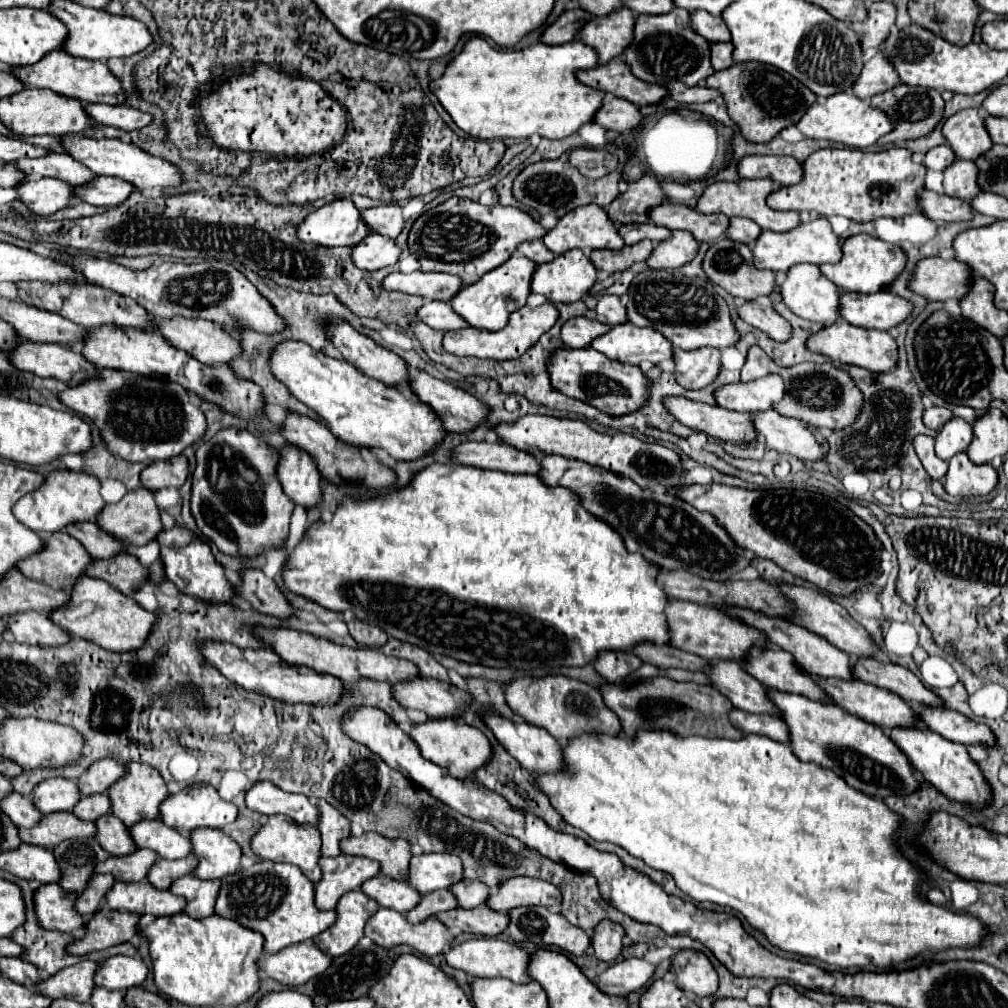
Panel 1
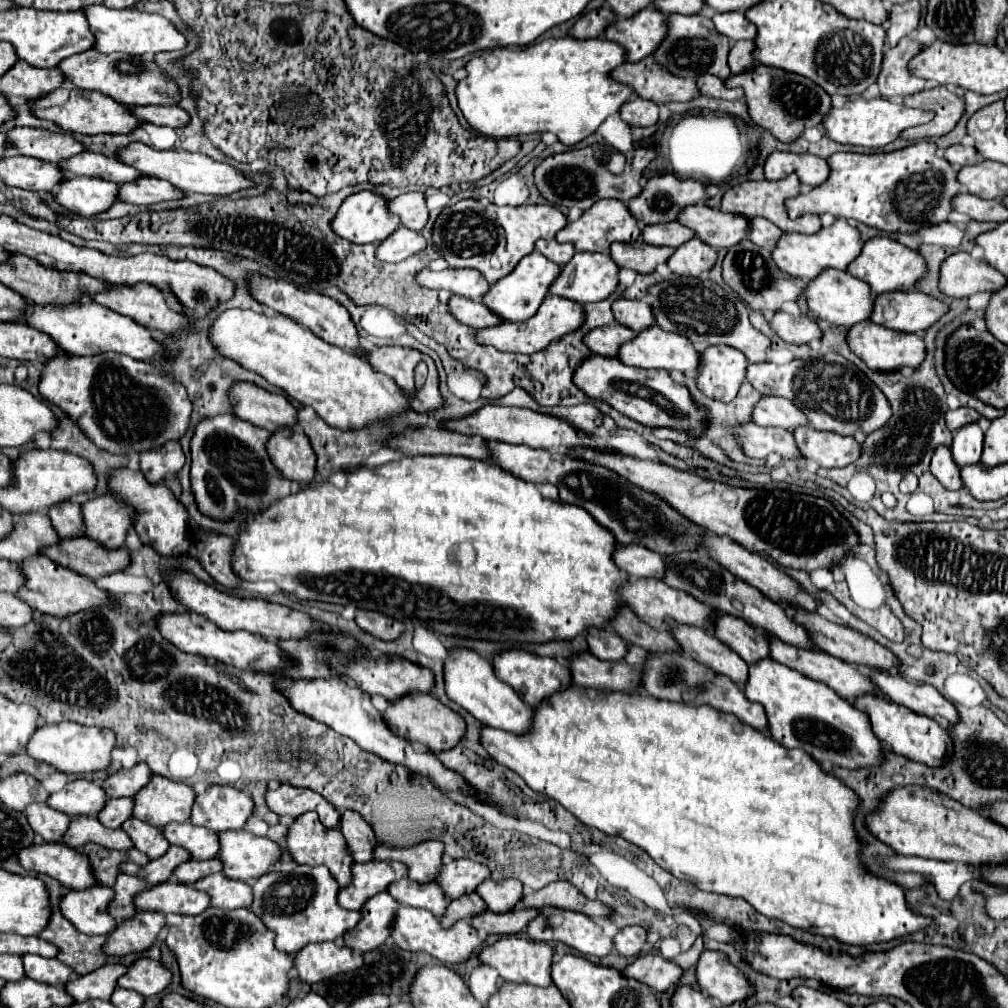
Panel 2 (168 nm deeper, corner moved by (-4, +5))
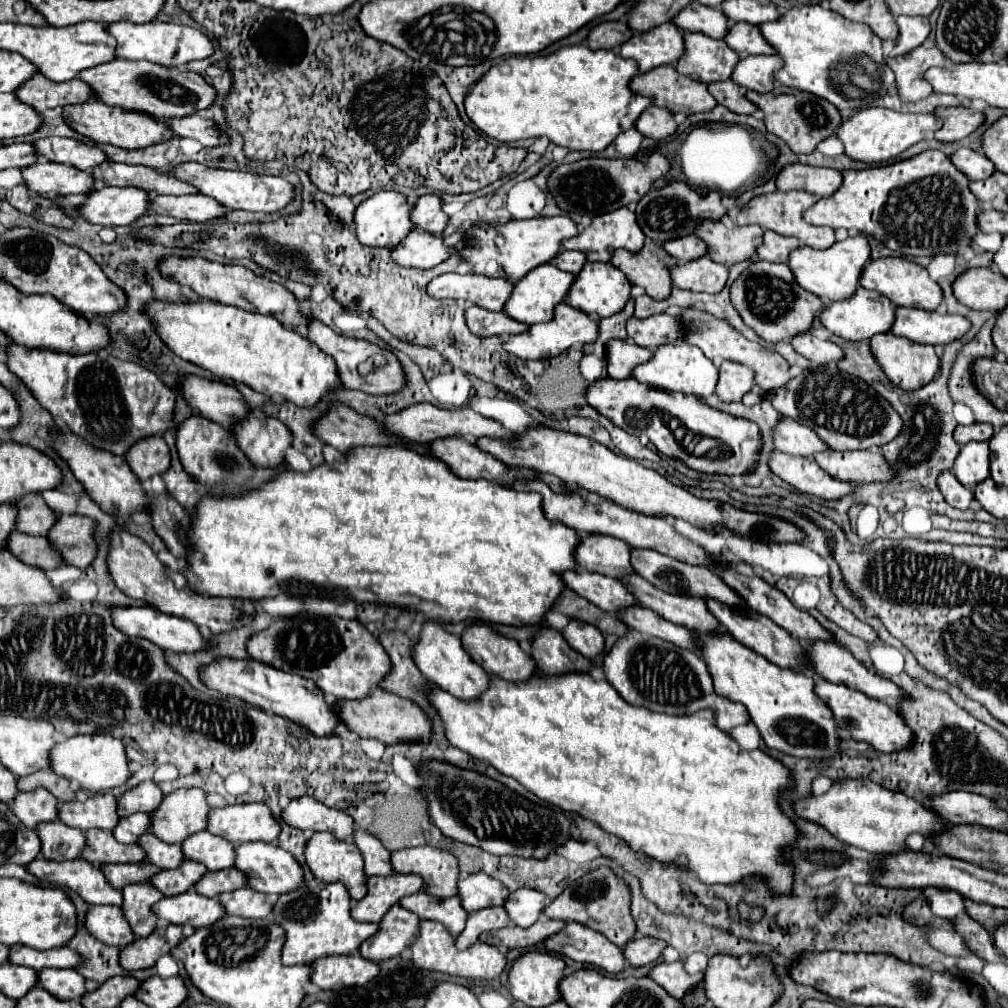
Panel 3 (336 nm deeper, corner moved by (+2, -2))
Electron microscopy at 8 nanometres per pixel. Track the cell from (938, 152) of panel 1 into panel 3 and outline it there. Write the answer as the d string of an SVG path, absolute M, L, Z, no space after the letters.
M958 149L956 155L952 157L952 163L966 173L972 181L980 181L980 179L988 179L996 169L994 163L980 151L974 149Z

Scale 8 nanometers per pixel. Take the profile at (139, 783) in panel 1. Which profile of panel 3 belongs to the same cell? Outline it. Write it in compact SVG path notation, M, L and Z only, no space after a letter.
M178 789L164 797L160 807L150 813L150 833L166 843L178 843L198 831L206 831L210 805L204 789Z

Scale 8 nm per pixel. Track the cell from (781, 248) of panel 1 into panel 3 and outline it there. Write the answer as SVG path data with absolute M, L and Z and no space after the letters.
M864 235L858 237L848 237L844 241L838 241L836 245L832 245L830 249L818 251L812 247L802 247L792 251L788 265L794 271L796 281L808 289L810 293L824 297L826 303L834 303L834 301L842 301L854 295L854 291L858 289L858 281L860 275L866 267L866 263L870 261L870 245L868 239Z

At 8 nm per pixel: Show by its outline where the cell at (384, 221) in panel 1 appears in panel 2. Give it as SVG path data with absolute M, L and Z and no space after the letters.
M408 192L400 194L398 198L388 202L388 208L392 214L400 218L400 224L420 232L428 220L428 210L424 204L424 196L420 192Z

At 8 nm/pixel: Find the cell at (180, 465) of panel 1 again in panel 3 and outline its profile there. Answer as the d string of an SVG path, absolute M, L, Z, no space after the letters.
M146 437L124 455L130 469L140 481L148 481L156 473L164 473L170 467L170 451L162 437Z

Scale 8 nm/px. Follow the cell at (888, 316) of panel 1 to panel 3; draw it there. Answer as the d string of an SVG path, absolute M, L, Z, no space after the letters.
M898 307L892 333L906 337L914 343L948 345L948 343L964 337L970 331L970 327L972 327L972 323L962 315Z

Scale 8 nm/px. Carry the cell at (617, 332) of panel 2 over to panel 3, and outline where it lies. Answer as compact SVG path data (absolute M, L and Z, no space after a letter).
M614 339L608 343L608 375L612 379L630 379L632 371L650 361L652 351L632 341Z

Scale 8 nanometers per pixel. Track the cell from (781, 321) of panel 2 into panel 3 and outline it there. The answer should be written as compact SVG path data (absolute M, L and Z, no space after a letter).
M812 333L796 335L794 341L790 341L790 343L792 343L792 347L800 355L804 355L810 361L814 361L816 365L838 363L840 359L844 359L844 351L836 343L832 343L832 341L820 341Z

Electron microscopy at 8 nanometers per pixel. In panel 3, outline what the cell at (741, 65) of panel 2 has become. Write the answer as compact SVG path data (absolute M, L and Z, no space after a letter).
M750 55L746 59L740 59L732 81L740 87L758 91L758 93L770 93L776 87L774 73L782 69L782 57L776 55Z

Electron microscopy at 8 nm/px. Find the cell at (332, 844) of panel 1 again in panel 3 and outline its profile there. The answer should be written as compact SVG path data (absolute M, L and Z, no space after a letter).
M358 829L354 833L354 843L360 847L364 855L364 871L368 875L388 877L394 873L392 863L390 863L390 851L380 843L380 839L376 839L364 829Z

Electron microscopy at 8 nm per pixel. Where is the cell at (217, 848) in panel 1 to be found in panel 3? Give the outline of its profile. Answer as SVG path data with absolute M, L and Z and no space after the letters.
M246 843L236 847L236 867L244 871L250 879L250 887L262 893L292 893L300 883L304 885L304 869L300 863L284 849L274 847L272 843Z

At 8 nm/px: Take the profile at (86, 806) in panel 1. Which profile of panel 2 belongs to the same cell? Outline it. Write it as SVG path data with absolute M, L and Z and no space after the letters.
M112 798L108 800L108 806L100 810L98 820L108 828L120 828L120 824L130 816L132 816L132 798Z

